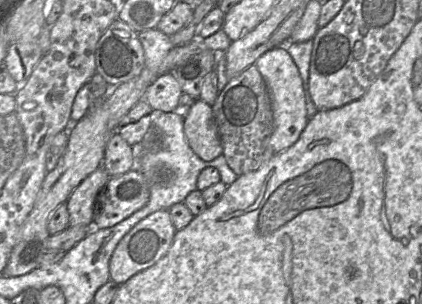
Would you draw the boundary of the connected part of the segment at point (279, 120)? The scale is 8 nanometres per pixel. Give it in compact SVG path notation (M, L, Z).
M278 46L266 51L254 64L262 75L271 98L273 132L270 144L276 154L292 146L308 122L302 80L286 46Z

